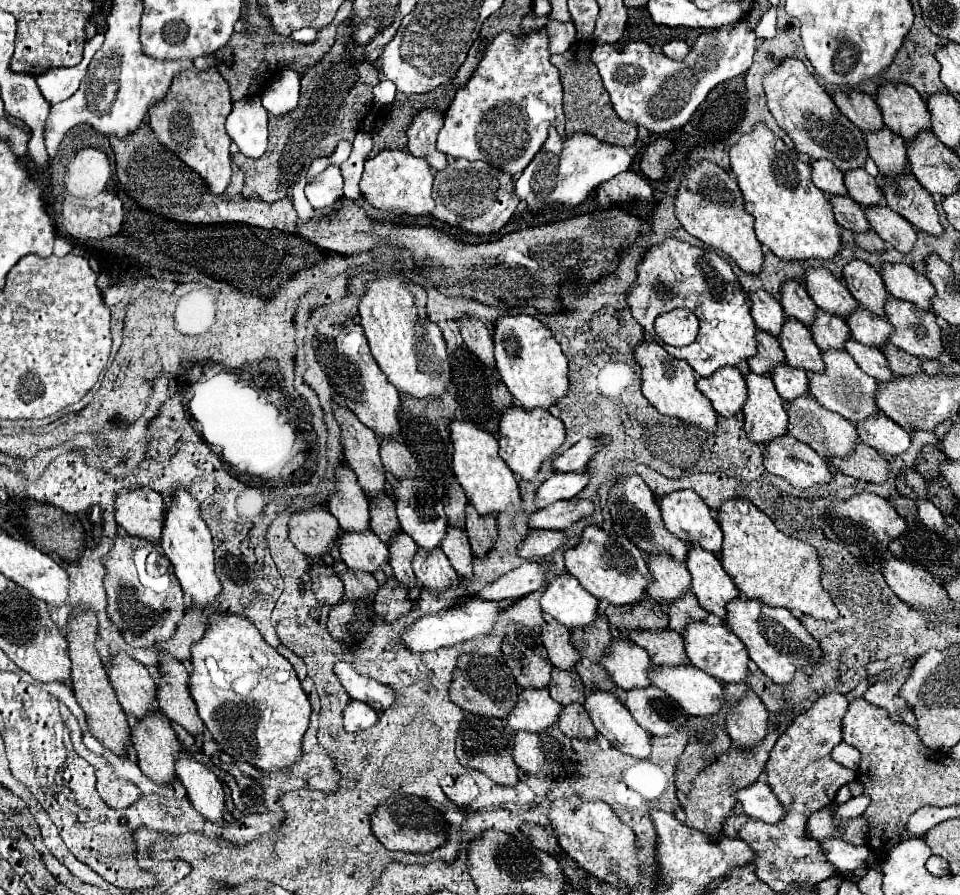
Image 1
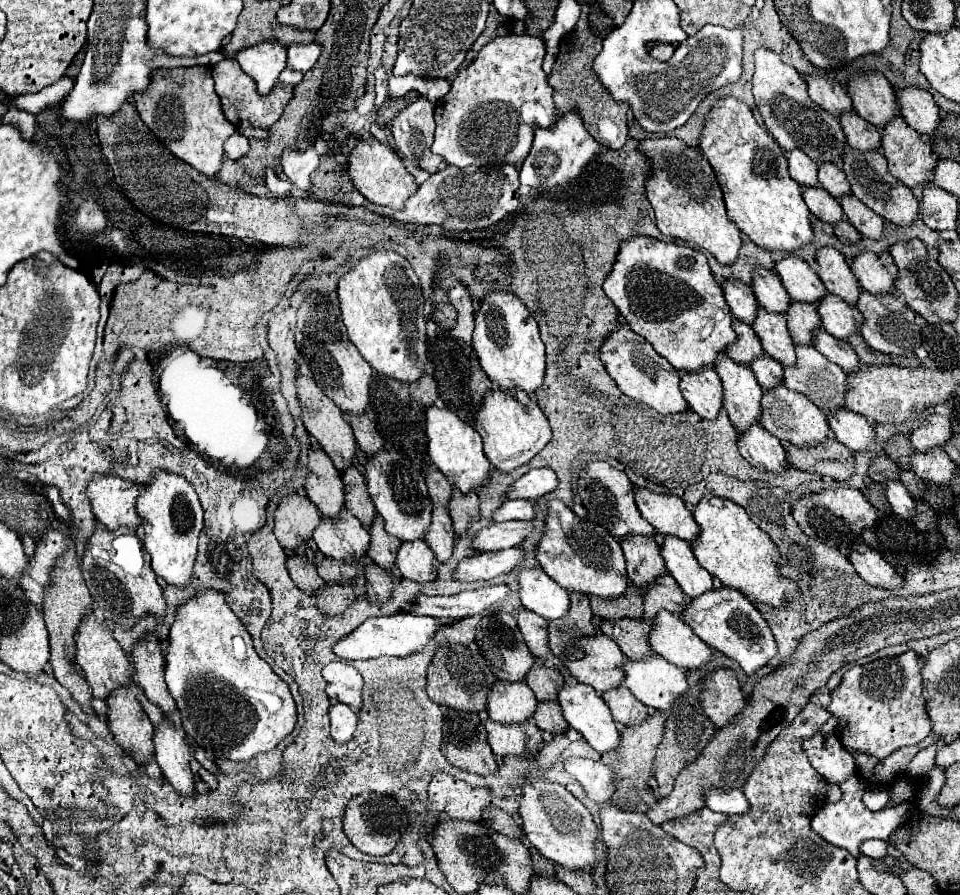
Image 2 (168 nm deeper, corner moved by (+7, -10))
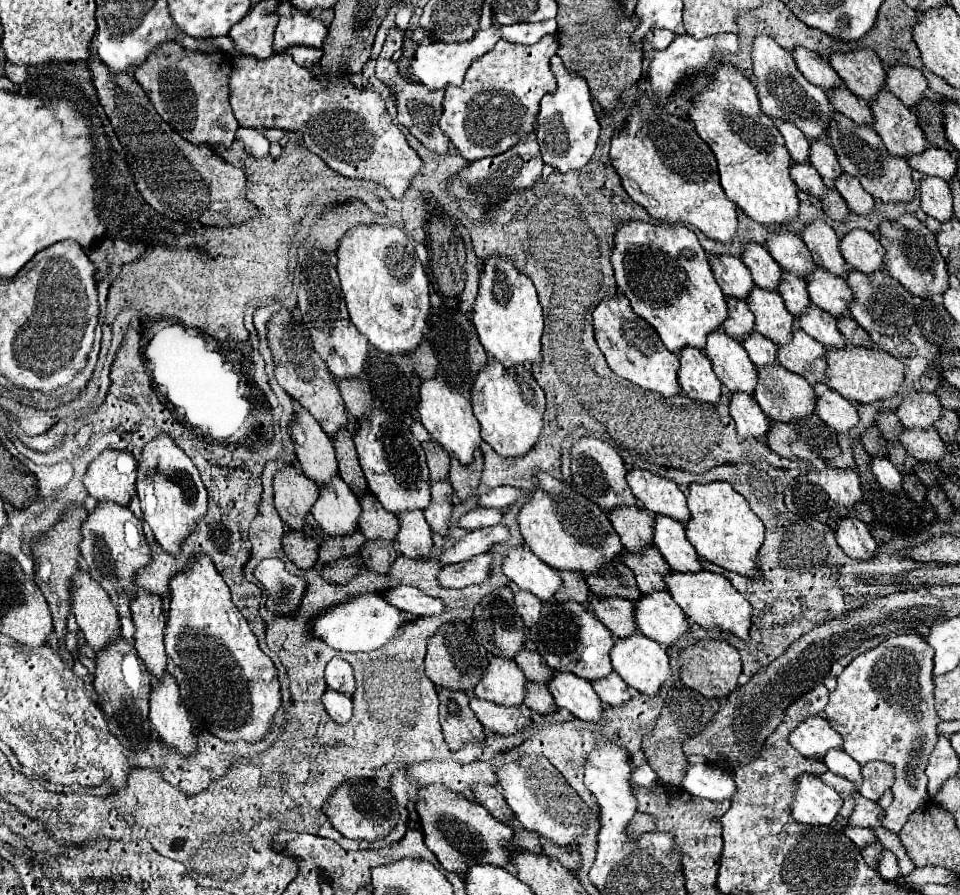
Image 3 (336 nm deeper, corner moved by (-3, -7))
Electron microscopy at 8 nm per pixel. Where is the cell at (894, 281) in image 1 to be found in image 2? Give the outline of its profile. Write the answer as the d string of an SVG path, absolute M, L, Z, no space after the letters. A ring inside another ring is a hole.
M867 250L857 254L849 266L863 290L869 290L871 294L885 294L893 290L897 268L889 254L875 254Z

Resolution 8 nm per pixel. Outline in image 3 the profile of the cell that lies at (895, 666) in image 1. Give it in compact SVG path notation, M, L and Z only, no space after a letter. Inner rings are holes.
M917 633L893 635L881 641L879 647L861 653L855 657L845 671L837 677L837 689L829 695L829 703L825 707L827 721L831 727L843 737L843 751L853 757L857 763L865 765L869 761L887 761L895 767L895 783L893 803L885 809L883 827L899 833L907 823L907 817L929 799L927 793L927 775L925 765L937 741L937 723L939 715L933 701L933 649L927 641Z

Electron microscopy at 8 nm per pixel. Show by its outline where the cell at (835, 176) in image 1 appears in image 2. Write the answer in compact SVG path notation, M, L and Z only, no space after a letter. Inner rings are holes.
M799 148L785 154L789 160L789 176L799 184L819 186L817 184L817 164Z

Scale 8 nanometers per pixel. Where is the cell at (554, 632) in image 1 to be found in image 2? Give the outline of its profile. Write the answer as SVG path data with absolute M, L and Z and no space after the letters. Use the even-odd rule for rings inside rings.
M523 608L517 614L517 624L519 624L523 640L529 646L531 654L535 654L535 656L547 656L549 654L549 646L547 646L547 636L549 636L547 620L541 618L541 616L537 616L535 612Z

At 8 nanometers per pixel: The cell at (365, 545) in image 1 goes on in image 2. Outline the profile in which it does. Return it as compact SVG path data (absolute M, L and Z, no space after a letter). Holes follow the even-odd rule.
M343 510L337 518L321 516L313 540L325 556L353 562L367 552L369 532L349 510Z

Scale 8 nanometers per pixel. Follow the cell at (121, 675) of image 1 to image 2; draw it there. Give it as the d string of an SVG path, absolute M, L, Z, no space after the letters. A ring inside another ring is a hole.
M89 608L89 612L85 612L85 618L81 620L81 624L79 624L77 632L75 632L75 644L77 644L75 660L85 670L87 682L89 682L91 692L93 692L95 698L105 700L105 696L113 688L123 686L123 684L127 684L131 680L133 672L129 668L129 658L121 650L119 642L113 638L113 632L107 626L103 626L103 624L97 622L93 608Z

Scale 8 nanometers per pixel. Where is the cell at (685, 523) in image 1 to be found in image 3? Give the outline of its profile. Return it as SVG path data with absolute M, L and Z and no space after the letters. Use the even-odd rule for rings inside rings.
M637 467L627 473L627 483L645 509L657 515L667 515L681 523L689 521L691 511L687 507L687 497L673 481Z

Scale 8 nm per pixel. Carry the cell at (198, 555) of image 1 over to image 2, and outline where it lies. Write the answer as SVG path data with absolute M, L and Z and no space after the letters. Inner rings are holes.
M157 470L149 482L139 490L135 510L141 516L145 532L143 548L151 556L153 572L173 586L187 586L197 558L197 536L203 528L203 510L195 488L181 474Z

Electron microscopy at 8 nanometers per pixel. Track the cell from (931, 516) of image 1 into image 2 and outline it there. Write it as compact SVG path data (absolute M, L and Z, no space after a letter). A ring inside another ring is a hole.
M897 480L885 482L885 496L895 514L899 514L903 518L911 518L915 514L915 502L901 482L897 482Z

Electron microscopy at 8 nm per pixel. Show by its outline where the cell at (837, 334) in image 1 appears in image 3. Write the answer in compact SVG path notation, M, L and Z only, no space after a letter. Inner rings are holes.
M783 271L779 293L785 301L785 307L791 311L793 317L801 317L811 307L811 301L807 297L807 283L795 277L793 273Z

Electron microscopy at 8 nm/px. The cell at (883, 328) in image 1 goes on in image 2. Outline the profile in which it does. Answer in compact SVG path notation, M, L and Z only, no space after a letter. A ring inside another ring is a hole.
M825 294L817 302L817 312L823 328L835 338L843 338L843 340L847 340L853 332L857 332L857 326L861 326L863 320L857 308L849 308L849 304L835 294Z

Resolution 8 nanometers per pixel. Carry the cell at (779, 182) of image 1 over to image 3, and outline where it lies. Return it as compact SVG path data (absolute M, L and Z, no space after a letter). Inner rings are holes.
M719 65L715 81L701 91L699 101L689 111L689 117L695 123L695 131L699 137L711 147L711 151L717 157L717 167L721 175L721 187L725 189L725 195L753 221L765 225L765 227L781 227L783 223L797 221L799 215L799 199L797 199L797 185L791 177L791 155L787 153L787 147L783 145L783 135L775 127L775 121L769 119L759 105L757 91L753 83L743 77L733 65Z

